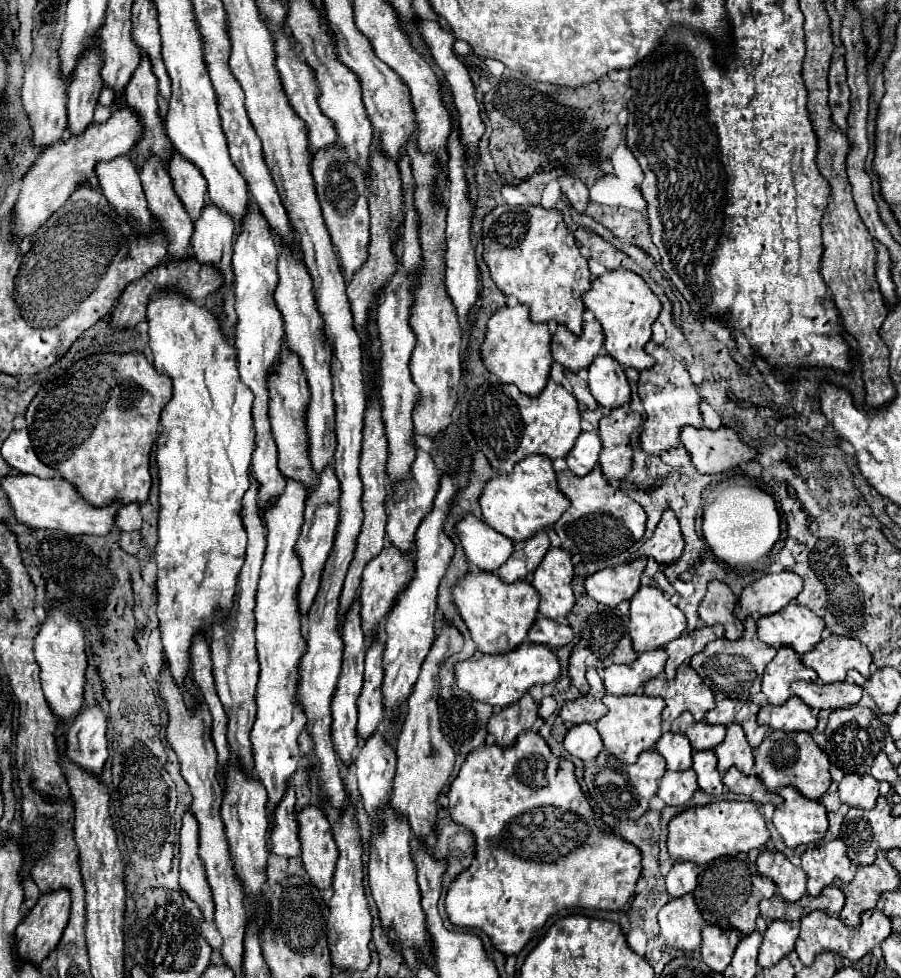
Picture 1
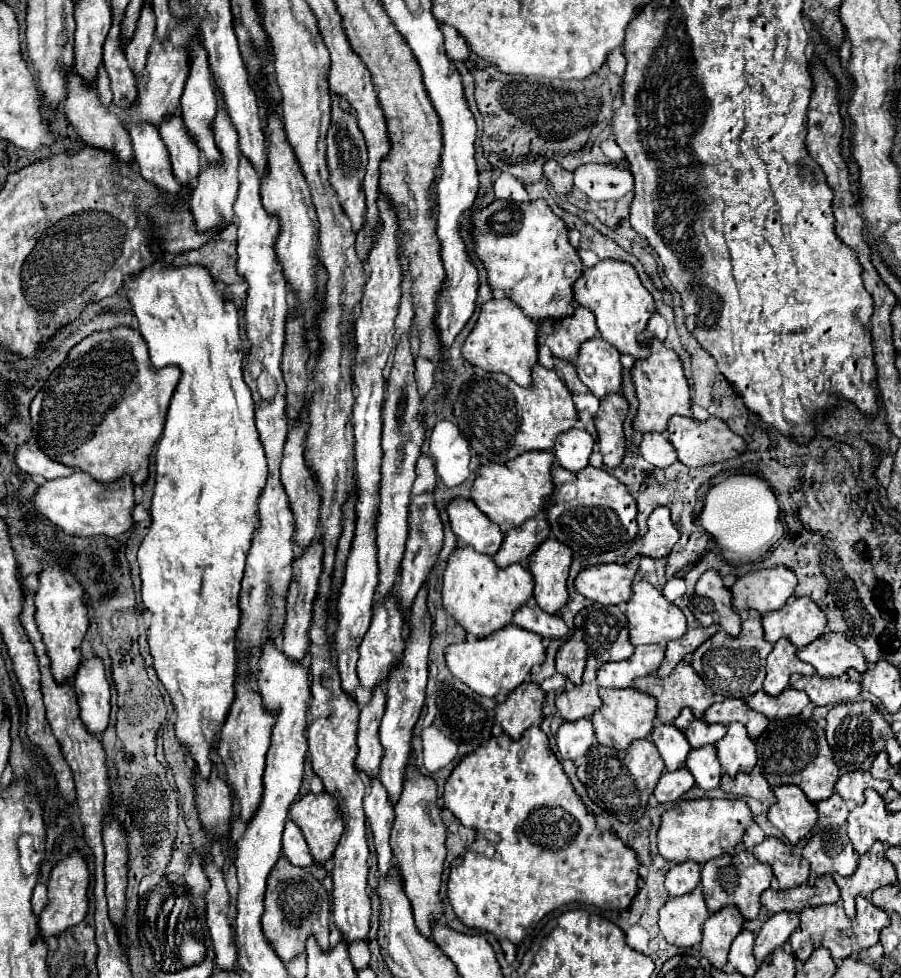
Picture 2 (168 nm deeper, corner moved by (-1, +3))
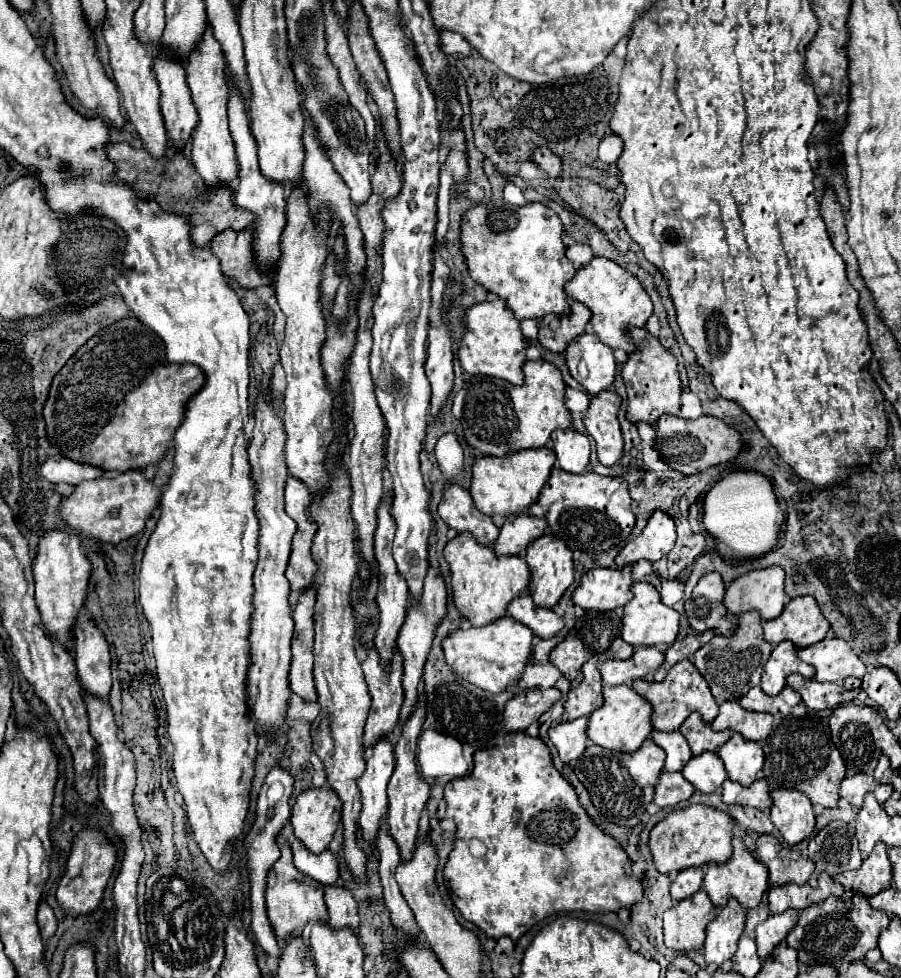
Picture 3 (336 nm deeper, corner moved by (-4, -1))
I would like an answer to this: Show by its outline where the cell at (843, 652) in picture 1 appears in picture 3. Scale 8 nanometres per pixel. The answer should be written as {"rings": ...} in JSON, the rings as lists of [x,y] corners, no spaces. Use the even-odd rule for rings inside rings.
{"rings":[[[828,636],[818,644],[798,650],[798,656],[816,668],[818,682],[842,682],[848,676],[862,678],[866,674],[864,662],[850,650],[848,642]]]}

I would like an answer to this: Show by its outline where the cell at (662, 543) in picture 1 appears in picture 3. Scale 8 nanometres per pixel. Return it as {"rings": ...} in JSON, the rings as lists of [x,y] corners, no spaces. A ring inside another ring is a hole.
{"rings":[[[656,510],[642,534],[634,540],[630,540],[620,554],[616,556],[616,566],[624,568],[626,564],[634,564],[638,560],[650,560],[656,562],[662,556],[668,556],[672,546],[676,544],[676,524],[674,520],[662,512]]]}

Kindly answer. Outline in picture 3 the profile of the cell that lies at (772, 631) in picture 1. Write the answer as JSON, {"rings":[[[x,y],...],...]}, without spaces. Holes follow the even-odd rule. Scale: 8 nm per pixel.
{"rings":[[[800,596],[790,600],[778,618],[762,622],[762,628],[764,640],[774,646],[792,640],[798,648],[804,648],[820,642],[828,634],[830,624],[812,596]]]}

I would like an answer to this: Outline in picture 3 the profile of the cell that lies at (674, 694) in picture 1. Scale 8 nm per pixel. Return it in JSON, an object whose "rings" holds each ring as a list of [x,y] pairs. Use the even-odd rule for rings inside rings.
{"rings":[[[682,660],[678,664],[674,664],[670,668],[670,674],[664,678],[664,682],[648,682],[648,680],[636,680],[632,684],[632,688],[646,698],[652,708],[654,708],[654,716],[652,716],[652,726],[654,730],[664,730],[664,732],[672,732],[678,730],[680,724],[692,714],[692,712],[700,712],[704,722],[712,722],[718,714],[718,704],[714,700],[714,696],[710,694],[710,686],[706,684],[704,676],[696,670],[696,666],[690,660]]]}

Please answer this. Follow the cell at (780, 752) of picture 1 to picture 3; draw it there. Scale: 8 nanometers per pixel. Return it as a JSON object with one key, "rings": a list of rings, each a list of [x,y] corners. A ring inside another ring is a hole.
{"rings":[[[808,712],[798,718],[794,714],[782,718],[772,728],[772,734],[760,742],[764,750],[764,768],[762,778],[768,782],[770,790],[774,788],[796,788],[804,792],[814,806],[836,808],[838,804],[838,786],[844,780],[846,768],[840,752],[828,734],[828,716],[824,712]]]}

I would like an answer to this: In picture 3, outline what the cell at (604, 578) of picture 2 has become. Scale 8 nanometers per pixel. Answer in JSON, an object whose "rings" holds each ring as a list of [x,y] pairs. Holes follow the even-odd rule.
{"rings":[[[632,566],[588,570],[572,594],[572,602],[584,610],[608,612],[632,600]]]}

